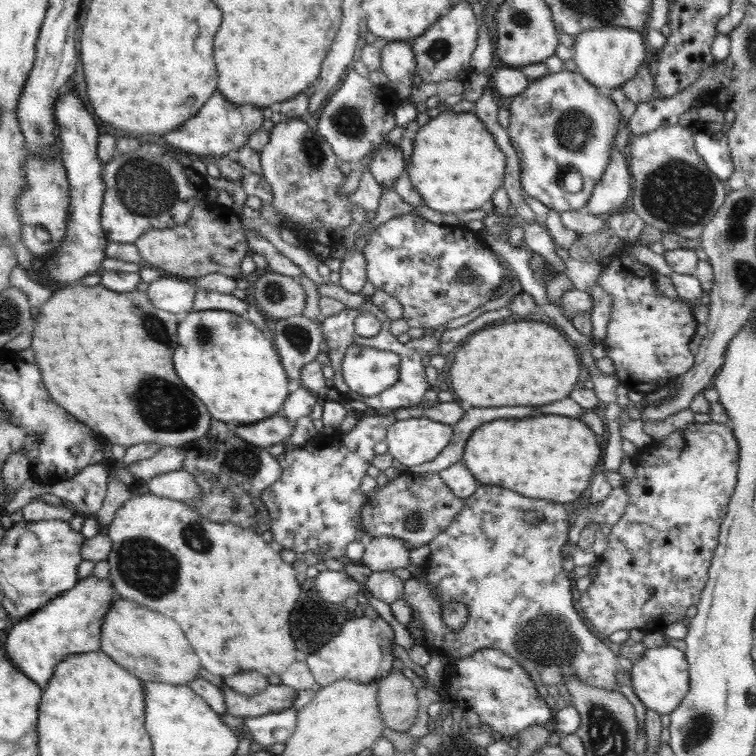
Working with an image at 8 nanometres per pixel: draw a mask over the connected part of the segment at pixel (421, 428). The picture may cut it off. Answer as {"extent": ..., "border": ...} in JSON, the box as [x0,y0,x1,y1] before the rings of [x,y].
{"extent":[385,416,451,469],"border":[[[423,416],[396,420],[386,429],[385,441],[387,453],[406,469],[433,460],[446,448],[450,439],[451,425]]]}

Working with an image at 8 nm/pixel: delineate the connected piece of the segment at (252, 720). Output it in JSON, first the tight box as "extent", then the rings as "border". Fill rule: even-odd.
{"extent":[243,707,298,749],"border":[[[290,707],[274,714],[244,717],[243,726],[250,730],[252,738],[258,744],[269,749],[271,745],[278,744],[278,742],[286,744],[286,740],[296,729],[296,713],[298,712],[295,708]]]}

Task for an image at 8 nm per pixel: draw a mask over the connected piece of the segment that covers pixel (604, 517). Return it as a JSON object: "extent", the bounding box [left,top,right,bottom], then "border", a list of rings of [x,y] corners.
{"extent":[566,486,628,546],"border":[[[624,486],[613,488],[602,503],[588,504],[582,508],[582,513],[578,514],[574,524],[568,532],[566,544],[576,546],[580,538],[580,532],[590,522],[608,524],[612,526],[618,523],[620,517],[624,515],[628,505],[628,490]]]}

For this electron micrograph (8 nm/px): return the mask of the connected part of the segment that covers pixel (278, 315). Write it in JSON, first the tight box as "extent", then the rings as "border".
{"extent":[249,269,306,320],"border":[[[267,269],[259,274],[249,297],[274,320],[302,314],[306,306],[304,287],[297,279]]]}

